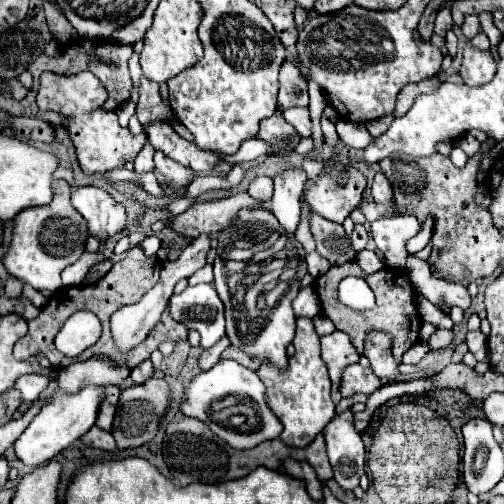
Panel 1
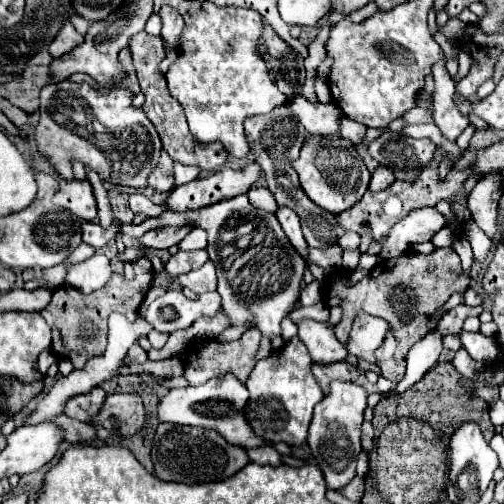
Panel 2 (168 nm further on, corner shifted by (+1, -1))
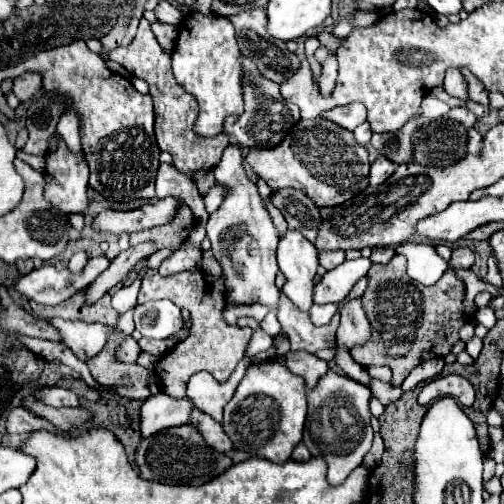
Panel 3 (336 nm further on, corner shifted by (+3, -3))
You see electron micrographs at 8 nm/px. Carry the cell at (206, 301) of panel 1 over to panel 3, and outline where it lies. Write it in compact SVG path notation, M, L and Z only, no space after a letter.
M148 301L144 305L136 305L134 323L142 337L148 339L168 339L182 327L180 307L172 301Z

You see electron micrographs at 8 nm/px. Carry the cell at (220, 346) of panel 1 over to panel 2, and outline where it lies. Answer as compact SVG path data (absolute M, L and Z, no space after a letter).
M246 325L246 329L243 326L229 326L217 337L219 341L232 341L237 340L241 335L250 327Z

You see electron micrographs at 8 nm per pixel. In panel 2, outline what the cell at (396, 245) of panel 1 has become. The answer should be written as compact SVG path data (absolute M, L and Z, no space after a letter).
M424 207L412 211L408 217L392 225L390 233L382 241L382 259L398 259L408 251L412 243L424 243L434 237L446 225L444 217L434 207Z

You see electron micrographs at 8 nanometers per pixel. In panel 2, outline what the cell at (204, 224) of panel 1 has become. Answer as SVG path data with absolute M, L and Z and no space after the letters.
M182 225L182 227L156 227L146 231L140 241L140 249L152 247L152 249L170 249L172 245L178 245L190 231L194 229L194 225Z

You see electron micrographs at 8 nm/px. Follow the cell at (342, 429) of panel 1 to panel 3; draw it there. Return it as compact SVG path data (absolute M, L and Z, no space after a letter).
M332 369L320 377L320 383L308 391L308 415L304 427L304 445L314 457L324 457L328 463L328 483L342 485L344 479L362 465L364 455L372 447L372 425L370 425L370 389L362 383L338 375Z

